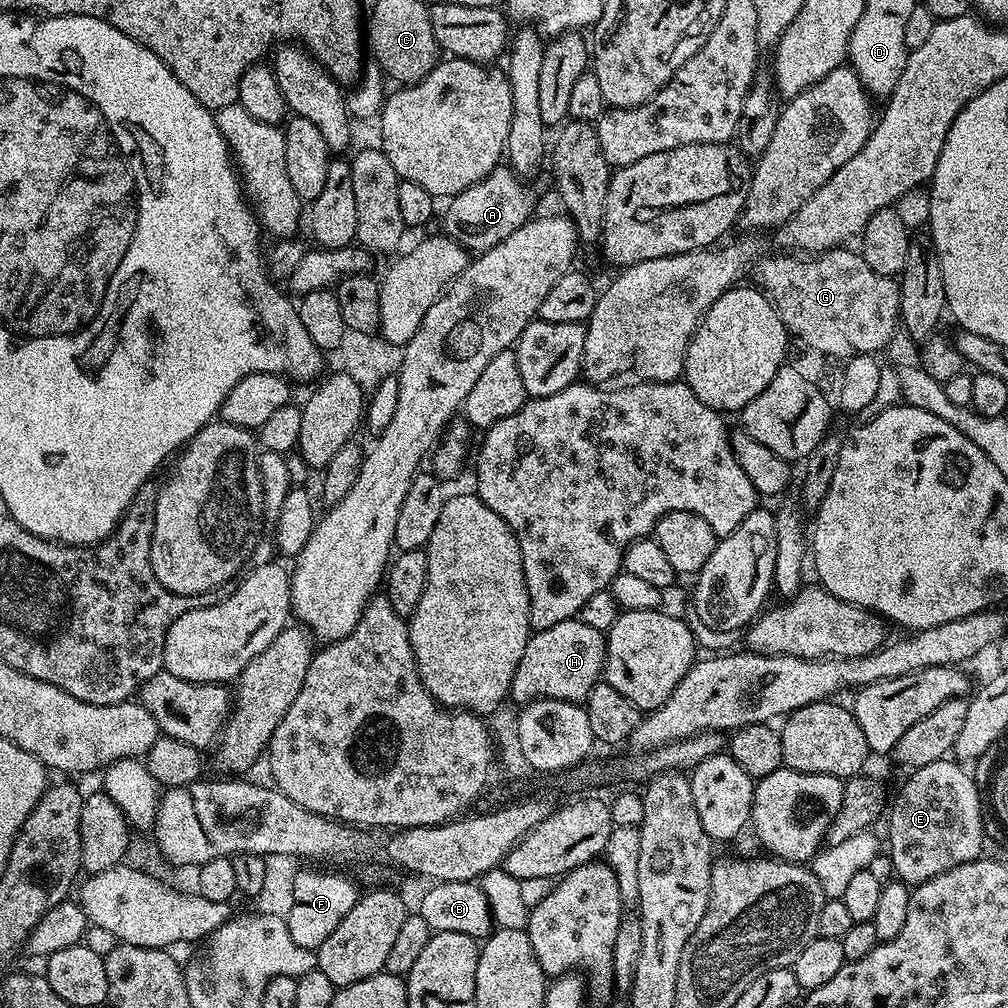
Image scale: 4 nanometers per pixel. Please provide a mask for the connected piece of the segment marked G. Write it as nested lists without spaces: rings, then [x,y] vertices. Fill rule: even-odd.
[[[841,246],[815,254],[765,255],[754,268],[755,287],[776,307],[789,337],[797,336],[824,356],[880,354],[900,324],[899,283],[870,270],[859,251],[850,249]]]

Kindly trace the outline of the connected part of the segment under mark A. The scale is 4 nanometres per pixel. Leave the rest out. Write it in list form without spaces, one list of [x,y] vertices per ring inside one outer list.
[[[497,166],[493,172],[486,174],[486,178],[482,178],[482,182],[474,182],[474,186],[462,190],[447,201],[448,209],[442,212],[443,235],[449,236],[451,240],[457,240],[472,254],[479,254],[498,246],[498,242],[502,242],[502,238],[510,238],[510,234],[514,234],[514,230],[518,230],[518,226],[522,226],[527,220],[533,219],[534,213],[537,211],[537,209],[535,210],[536,196],[524,184],[527,183],[511,168]]]

